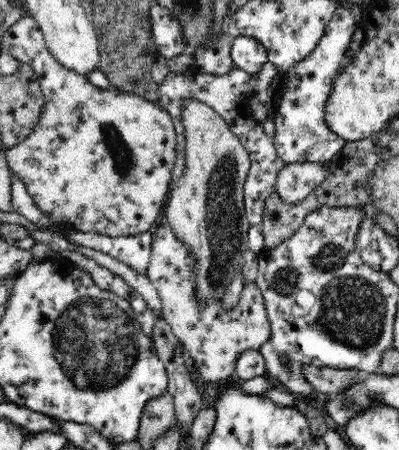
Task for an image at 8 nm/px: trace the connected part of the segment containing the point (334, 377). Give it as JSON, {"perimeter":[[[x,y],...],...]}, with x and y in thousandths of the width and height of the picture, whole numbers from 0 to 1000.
{"perimeter":[[[764,811],[757,824],[787,867],[827,880],[862,871],[895,851],[895,822],[845,822],[825,816],[799,818],[789,811]]]}

